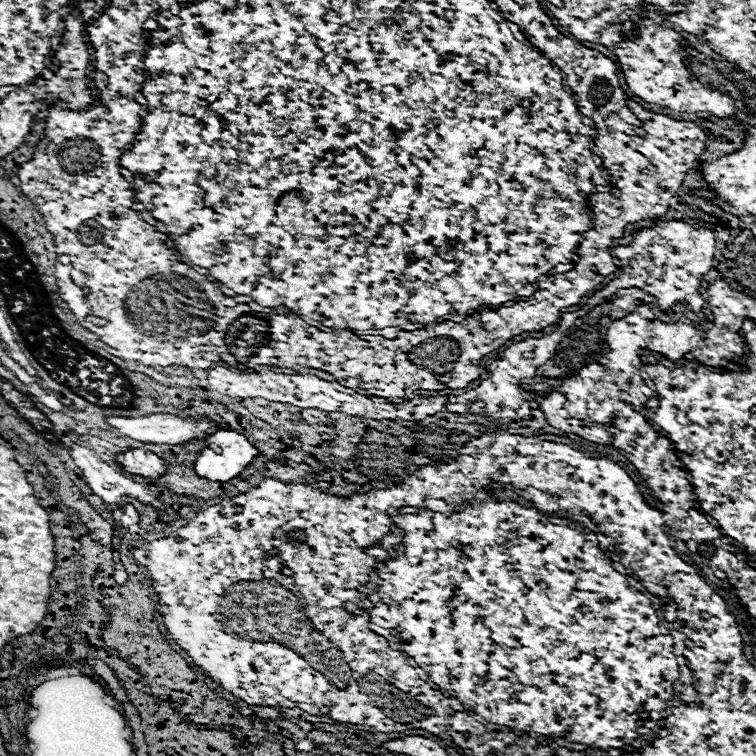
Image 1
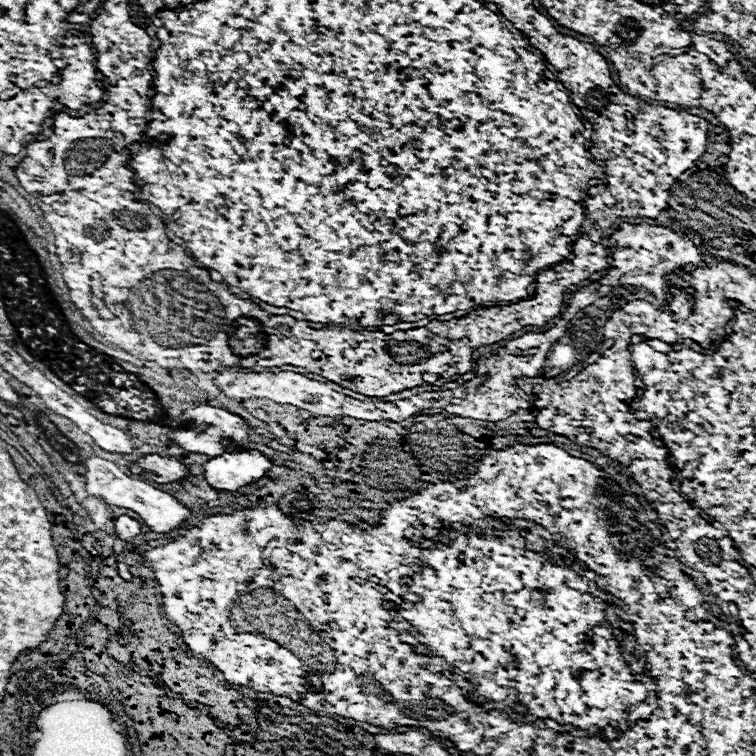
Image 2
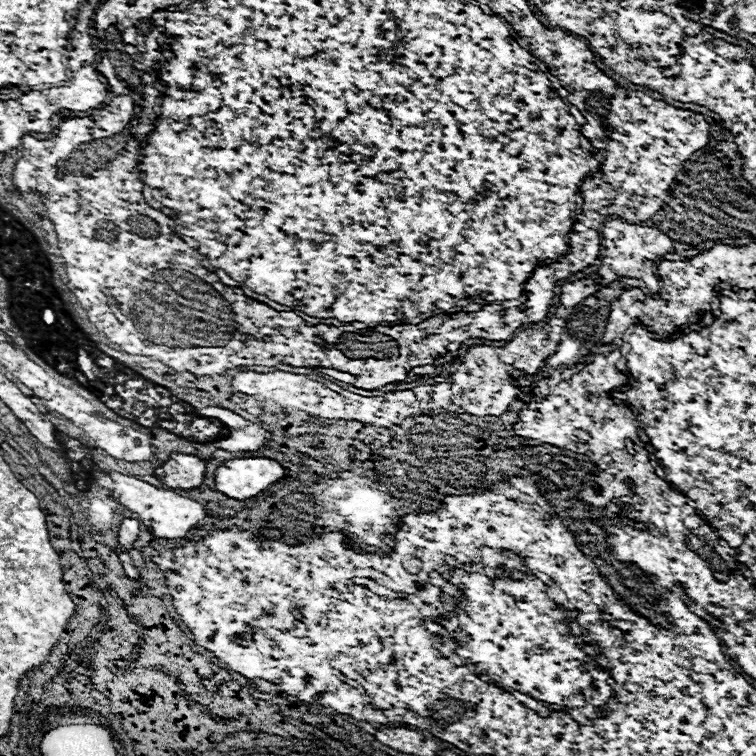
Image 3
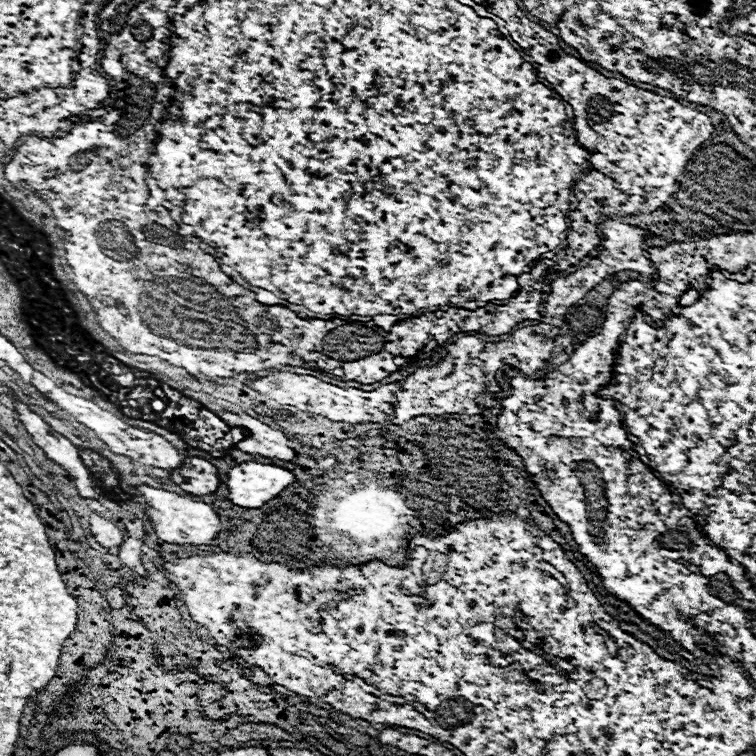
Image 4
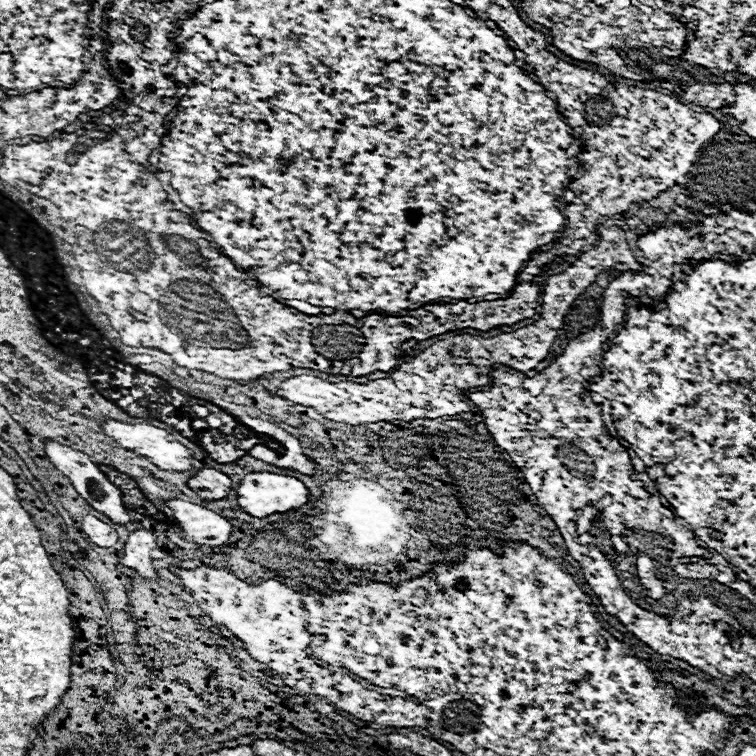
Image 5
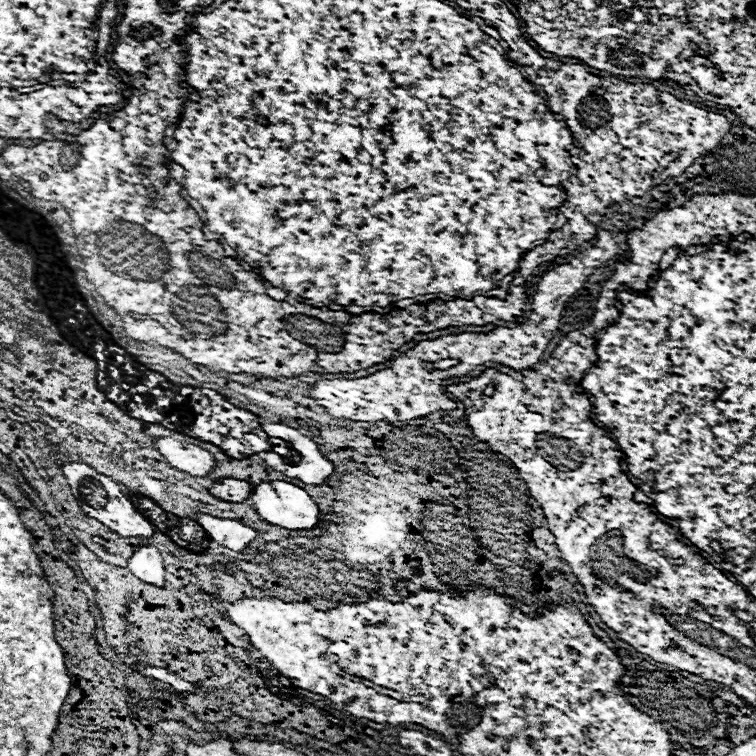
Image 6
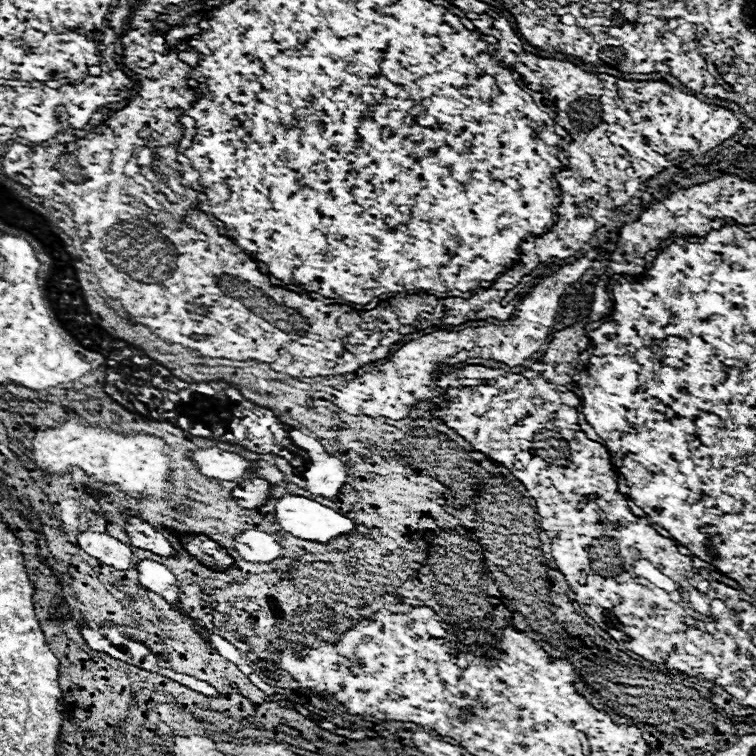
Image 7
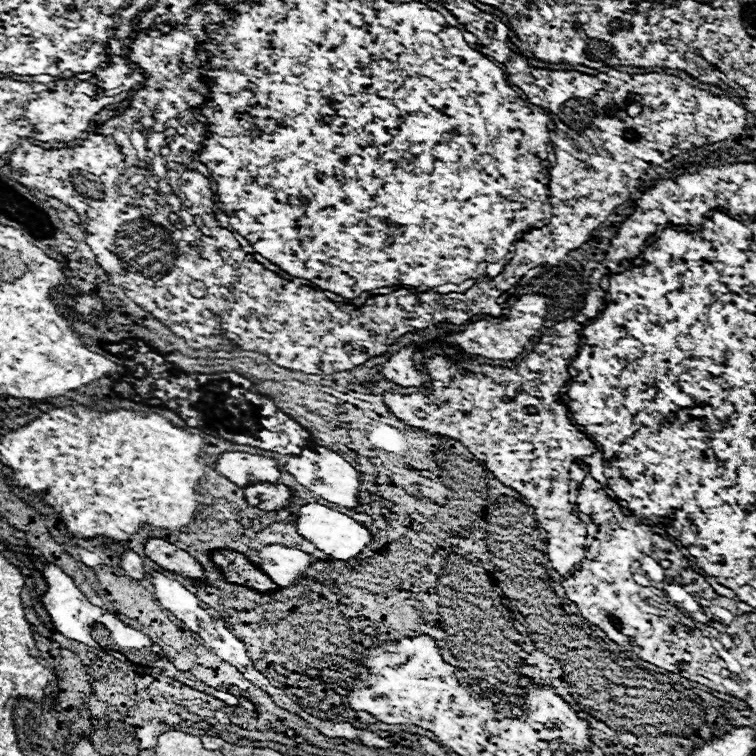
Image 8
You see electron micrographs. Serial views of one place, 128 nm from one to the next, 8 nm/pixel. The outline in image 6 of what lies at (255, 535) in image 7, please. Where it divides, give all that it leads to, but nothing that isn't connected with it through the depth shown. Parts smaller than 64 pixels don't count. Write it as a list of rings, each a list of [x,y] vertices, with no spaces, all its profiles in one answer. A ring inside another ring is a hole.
[[[198,512],[194,520],[204,528],[204,534],[208,536],[208,540],[236,552],[244,552],[244,548],[258,536],[256,530],[240,524],[238,520],[216,518],[204,512]]]

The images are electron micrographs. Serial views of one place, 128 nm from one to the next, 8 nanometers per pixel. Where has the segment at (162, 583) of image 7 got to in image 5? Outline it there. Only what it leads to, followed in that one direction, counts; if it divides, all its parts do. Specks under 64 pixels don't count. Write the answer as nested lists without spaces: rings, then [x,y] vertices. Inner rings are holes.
[[[142,528],[142,530],[130,532],[130,536],[124,544],[122,564],[136,570],[142,578],[154,580],[158,574],[152,568],[152,558],[150,558],[152,548],[156,548],[156,542],[154,542],[154,534],[150,530]]]

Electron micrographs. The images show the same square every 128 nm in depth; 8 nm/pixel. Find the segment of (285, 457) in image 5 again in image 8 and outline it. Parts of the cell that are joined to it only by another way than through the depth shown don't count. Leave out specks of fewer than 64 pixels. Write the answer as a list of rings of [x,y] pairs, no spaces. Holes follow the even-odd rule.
[[[312,442],[312,448],[304,448],[304,452],[300,456],[290,456],[288,462],[284,464],[284,470],[290,472],[298,484],[306,486],[308,490],[312,490],[314,494],[318,494],[320,498],[324,498],[328,502],[334,502],[334,504],[346,506],[346,508],[358,506],[358,496],[356,496],[358,486],[360,486],[358,472],[342,456],[338,456],[336,452],[332,452],[324,446],[318,446]]]

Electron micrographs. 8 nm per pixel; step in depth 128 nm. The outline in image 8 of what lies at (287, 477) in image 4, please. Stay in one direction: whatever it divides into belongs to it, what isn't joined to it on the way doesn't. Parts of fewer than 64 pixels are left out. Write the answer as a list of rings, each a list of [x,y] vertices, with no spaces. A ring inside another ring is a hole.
[[[316,502],[300,506],[296,516],[298,516],[298,520],[296,520],[298,534],[302,538],[306,538],[308,542],[312,542],[318,550],[326,552],[328,556],[332,556],[336,560],[350,560],[350,558],[354,558],[372,540],[372,534],[370,534],[368,528],[364,528],[356,520],[352,520],[350,516],[346,516],[342,512],[336,512],[336,510],[328,508],[328,506],[316,504]]]

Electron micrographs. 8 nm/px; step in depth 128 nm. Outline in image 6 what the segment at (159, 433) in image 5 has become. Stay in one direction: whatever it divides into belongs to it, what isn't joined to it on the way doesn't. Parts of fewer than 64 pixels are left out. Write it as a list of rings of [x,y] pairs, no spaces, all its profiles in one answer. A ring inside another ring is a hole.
[[[156,438],[154,444],[156,444],[156,450],[164,456],[164,460],[172,468],[178,468],[180,472],[186,472],[192,476],[206,476],[214,466],[212,454],[198,446],[178,442],[174,438]]]

